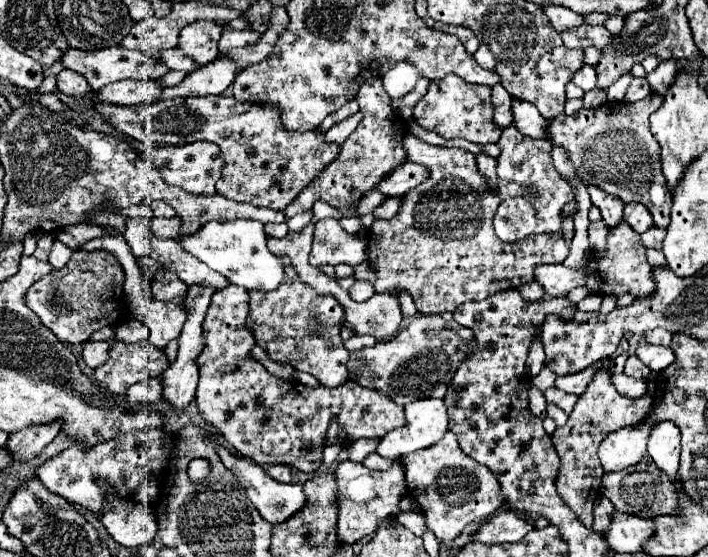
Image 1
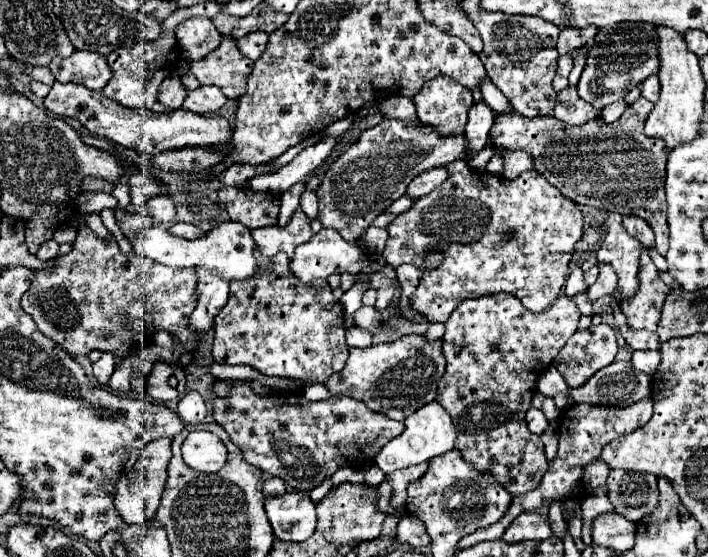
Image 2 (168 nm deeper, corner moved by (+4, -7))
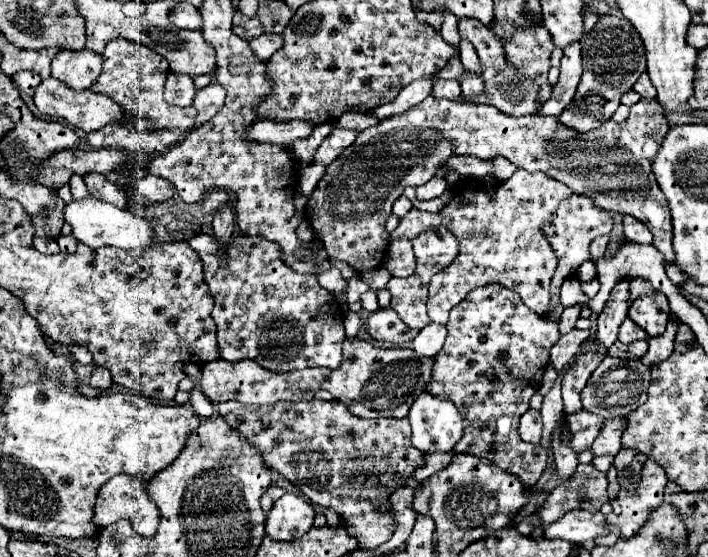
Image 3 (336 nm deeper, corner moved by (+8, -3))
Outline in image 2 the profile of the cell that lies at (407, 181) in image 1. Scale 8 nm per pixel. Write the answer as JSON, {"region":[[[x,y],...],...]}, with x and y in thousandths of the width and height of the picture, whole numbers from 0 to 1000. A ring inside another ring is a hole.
{"region":[[[610,302],[610,305],[602,305],[596,312],[590,312],[573,338],[573,352],[579,355],[593,355],[605,345],[610,345],[616,334],[621,334],[624,327],[630,323],[630,312],[627,312],[627,302]]]}

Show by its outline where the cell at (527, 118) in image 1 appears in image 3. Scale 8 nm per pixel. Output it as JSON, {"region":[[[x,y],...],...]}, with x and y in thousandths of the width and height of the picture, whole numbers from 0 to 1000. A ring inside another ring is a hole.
{"region":[[[650,72],[650,104],[653,104],[653,115],[661,129],[681,129],[678,122],[678,108],[672,101],[672,90],[667,86],[667,79],[661,72]]]}

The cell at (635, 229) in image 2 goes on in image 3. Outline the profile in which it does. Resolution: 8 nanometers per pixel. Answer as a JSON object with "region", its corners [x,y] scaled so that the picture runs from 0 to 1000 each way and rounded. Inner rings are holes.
{"region":[[[881,388],[881,420],[893,434],[921,438],[921,417],[904,395],[898,395],[893,388]]]}

